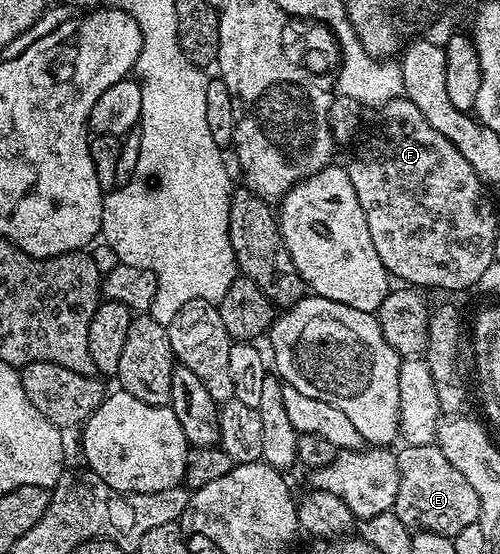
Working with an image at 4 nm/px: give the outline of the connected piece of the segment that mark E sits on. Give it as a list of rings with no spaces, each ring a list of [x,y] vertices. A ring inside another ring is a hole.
[[[401,445],[396,454],[398,464],[398,496],[394,512],[409,530],[429,530],[439,534],[454,535],[478,521],[480,501],[478,492],[470,488],[470,480],[446,460],[439,446]]]

